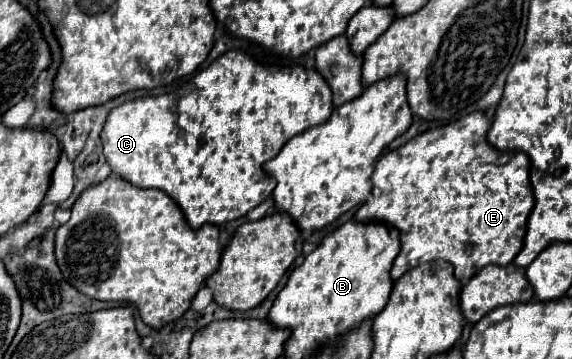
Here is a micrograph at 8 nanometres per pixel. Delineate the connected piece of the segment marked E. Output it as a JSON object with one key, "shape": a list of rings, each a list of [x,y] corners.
{"shape":[[[483,111],[447,123],[443,127],[425,131],[413,137],[403,147],[383,155],[371,177],[371,195],[359,207],[353,221],[383,223],[399,231],[401,251],[391,267],[391,279],[397,281],[403,273],[427,261],[447,261],[455,269],[457,281],[471,279],[487,265],[509,265],[523,247],[527,217],[533,207],[533,193],[529,181],[529,157],[521,151],[503,153],[487,143],[491,121]]]}

